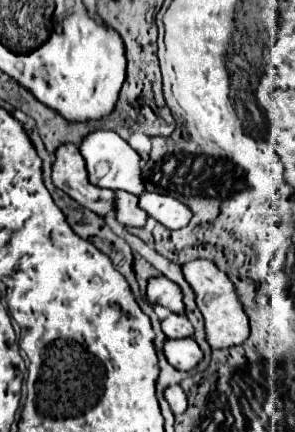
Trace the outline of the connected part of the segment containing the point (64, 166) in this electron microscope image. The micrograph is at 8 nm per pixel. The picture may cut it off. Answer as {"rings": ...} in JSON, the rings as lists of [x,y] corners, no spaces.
{"rings":[[[63,144],[55,150],[51,178],[59,190],[101,218],[113,210],[113,190],[93,186],[87,180],[87,168],[75,144]]]}

